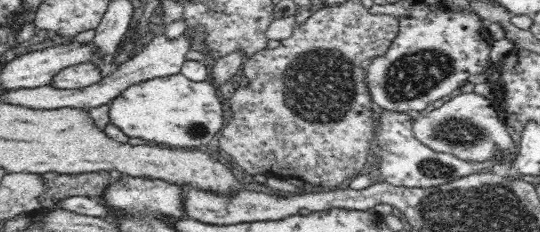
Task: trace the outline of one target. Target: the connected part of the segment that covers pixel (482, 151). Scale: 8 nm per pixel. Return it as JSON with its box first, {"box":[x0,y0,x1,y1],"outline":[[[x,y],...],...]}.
{"box":[412,93,519,164],"outline":[[[472,93],[460,94],[446,103],[437,104],[436,108],[430,113],[426,113],[424,117],[412,120],[412,130],[415,137],[424,144],[426,148],[433,150],[438,154],[456,155],[459,159],[470,160],[471,162],[483,162],[484,160],[500,160],[504,164],[513,164],[519,154],[519,147],[514,144],[513,137],[505,128],[507,123],[500,121],[498,116],[498,108],[491,100]]]}

